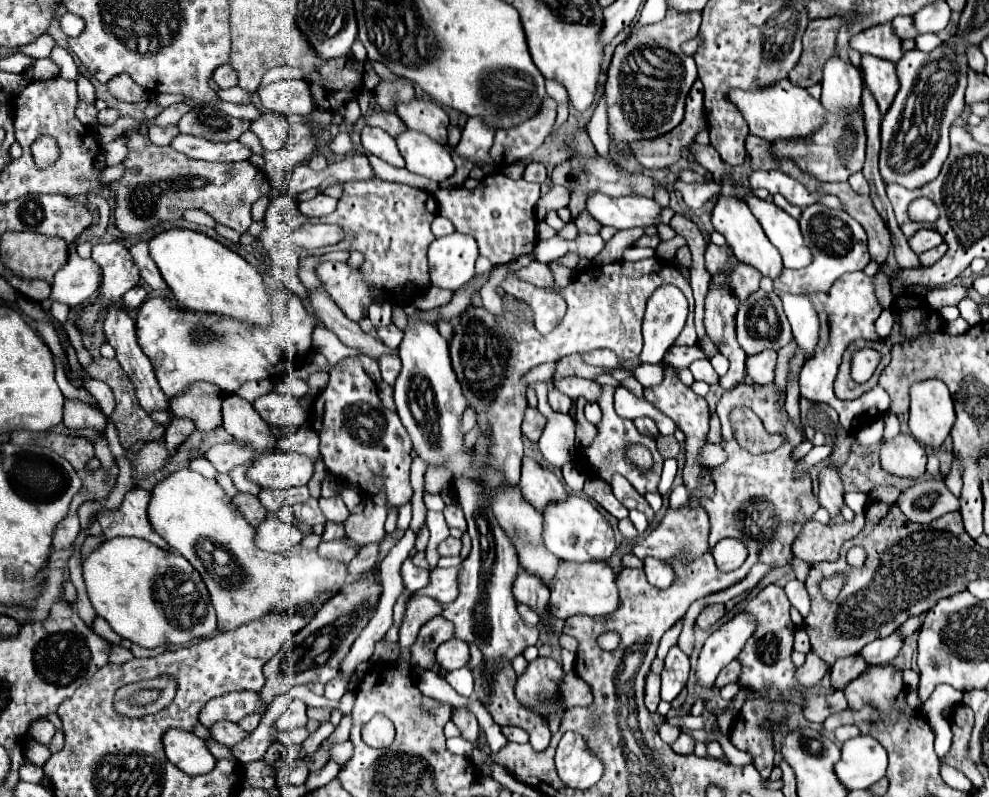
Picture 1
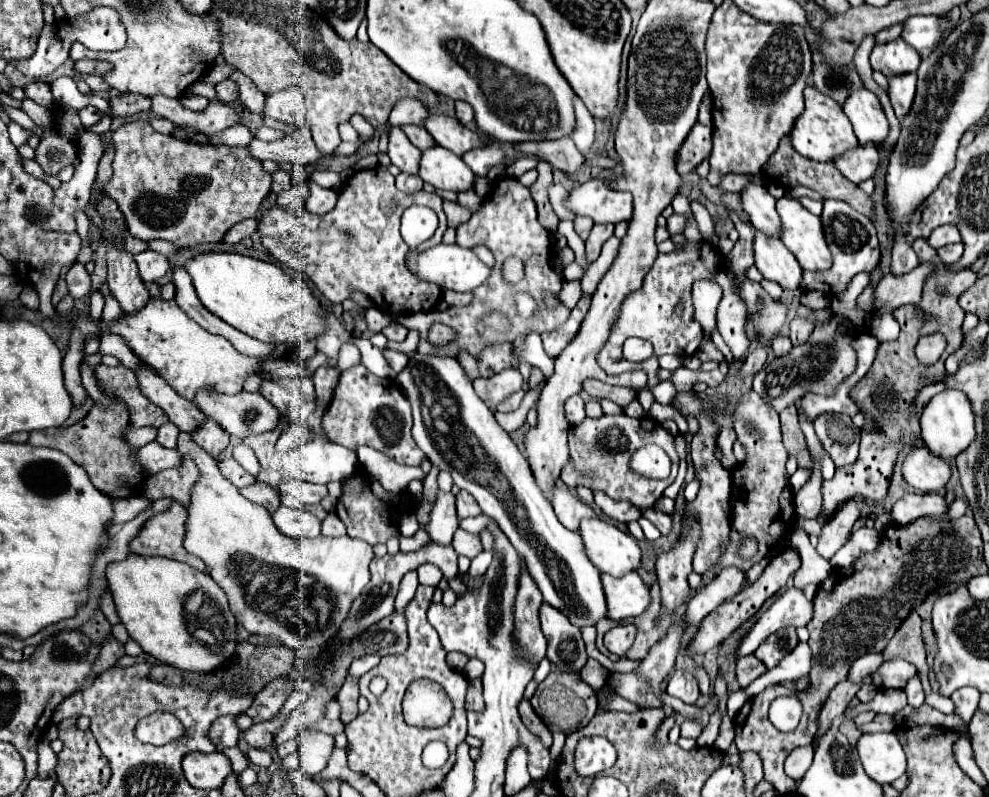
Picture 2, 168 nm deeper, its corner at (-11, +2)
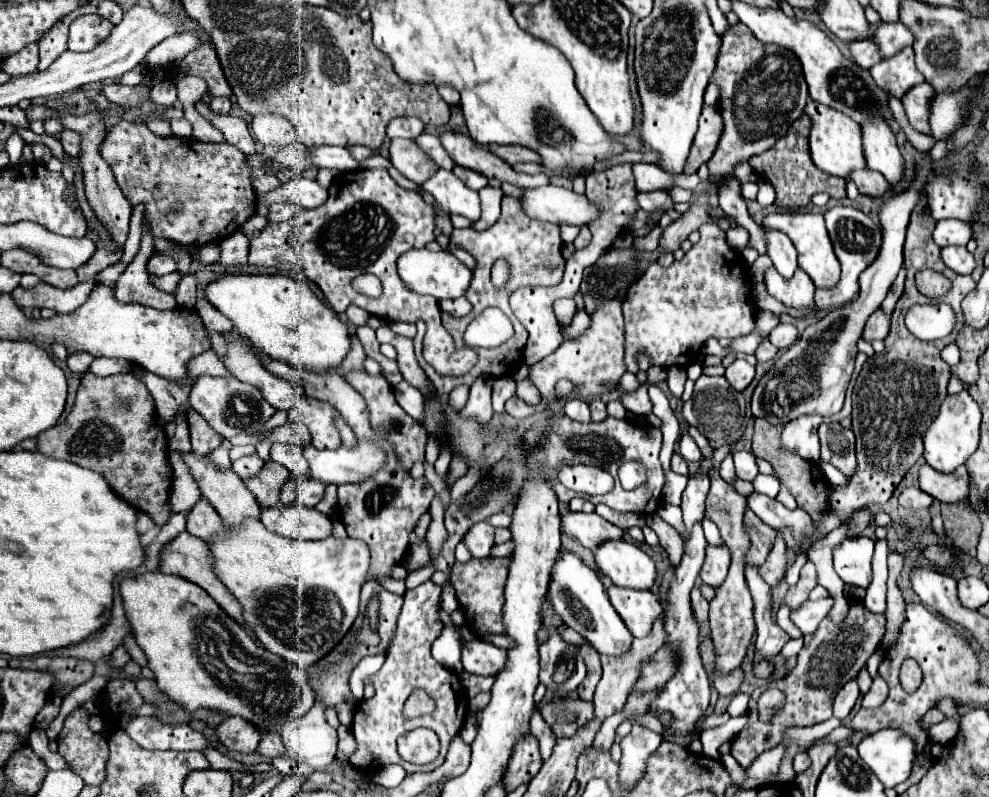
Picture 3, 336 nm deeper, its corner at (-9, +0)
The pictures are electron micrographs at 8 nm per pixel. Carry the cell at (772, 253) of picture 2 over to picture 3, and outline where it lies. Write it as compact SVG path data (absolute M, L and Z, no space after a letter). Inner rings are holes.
M771 267L765 273L765 285L767 285L767 291L775 299L779 299L785 307L793 307L793 309L815 307L815 301L813 301L815 285L811 283L811 277L801 269L797 269L791 279L785 279L775 271L775 267Z

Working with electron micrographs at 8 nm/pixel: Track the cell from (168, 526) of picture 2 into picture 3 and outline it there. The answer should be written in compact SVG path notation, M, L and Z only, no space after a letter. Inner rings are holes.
M187 531L181 533L173 543L169 543L169 545L163 549L161 569L159 569L159 571L161 571L161 573L167 573L167 575L179 575L179 577L183 577L183 579L187 579L187 581L199 585L201 589L205 589L205 591L209 593L209 597L211 597L219 607L223 607L223 611L225 611L227 615L231 615L231 619L235 619L237 623L245 625L245 621L243 621L243 609L241 609L239 601L229 593L229 589L227 589L227 587L219 581L219 577L215 575L215 571L213 571L213 555L211 555L211 551L209 551L209 545L203 543L201 539L189 535Z

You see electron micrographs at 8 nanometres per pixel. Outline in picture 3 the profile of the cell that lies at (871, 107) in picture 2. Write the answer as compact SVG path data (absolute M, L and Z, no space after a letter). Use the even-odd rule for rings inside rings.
M883 119L863 125L863 149L867 167L879 171L891 185L903 181L903 157L895 143L895 135Z

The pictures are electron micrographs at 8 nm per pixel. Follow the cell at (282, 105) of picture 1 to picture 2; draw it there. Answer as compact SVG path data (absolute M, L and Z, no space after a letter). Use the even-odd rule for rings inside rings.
M287 87L267 97L265 103L265 117L273 117L285 123L303 125L305 123L307 105L303 101L303 93L297 87Z

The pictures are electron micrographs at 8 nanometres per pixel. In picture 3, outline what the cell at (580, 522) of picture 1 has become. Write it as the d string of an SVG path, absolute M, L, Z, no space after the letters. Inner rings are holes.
M605 541L595 549L595 563L617 587L649 591L657 579L653 559L635 543Z

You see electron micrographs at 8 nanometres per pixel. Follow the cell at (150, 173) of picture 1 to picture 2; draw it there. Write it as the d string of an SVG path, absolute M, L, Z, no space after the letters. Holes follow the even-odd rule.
M141 119L113 131L111 143L115 145L113 177L107 183L105 193L117 201L129 233L141 241L165 239L177 247L221 241L235 223L257 217L263 199L271 191L271 175L263 171L257 159L253 161L253 157L245 153L245 147L197 145L193 141L173 139L171 135L157 133L149 123L141 123Z

